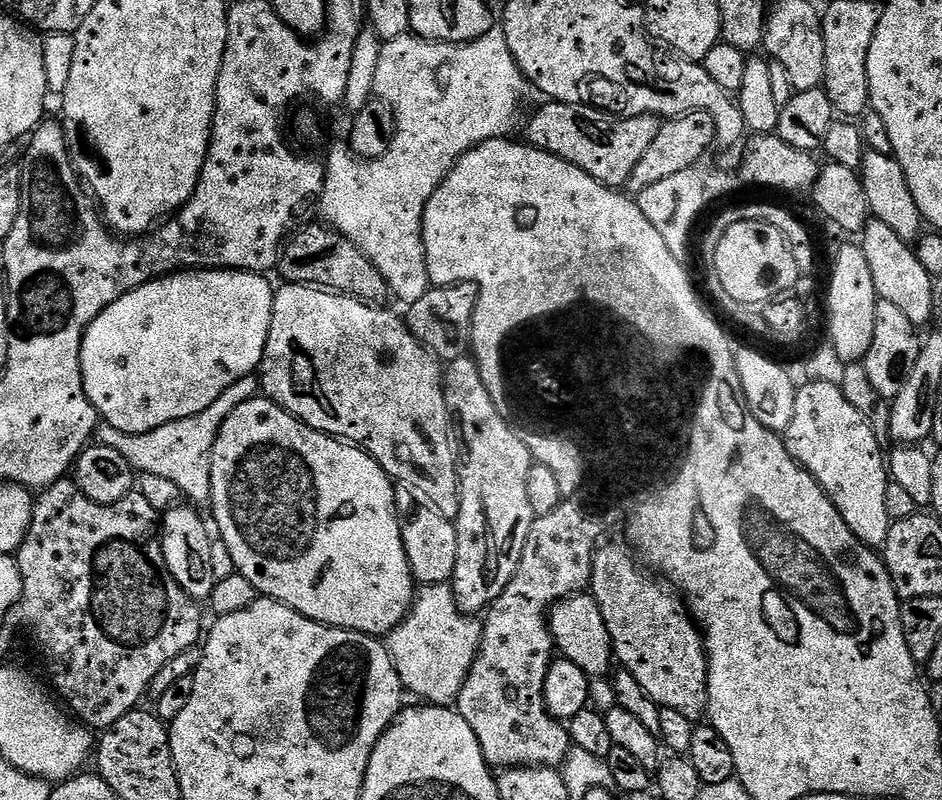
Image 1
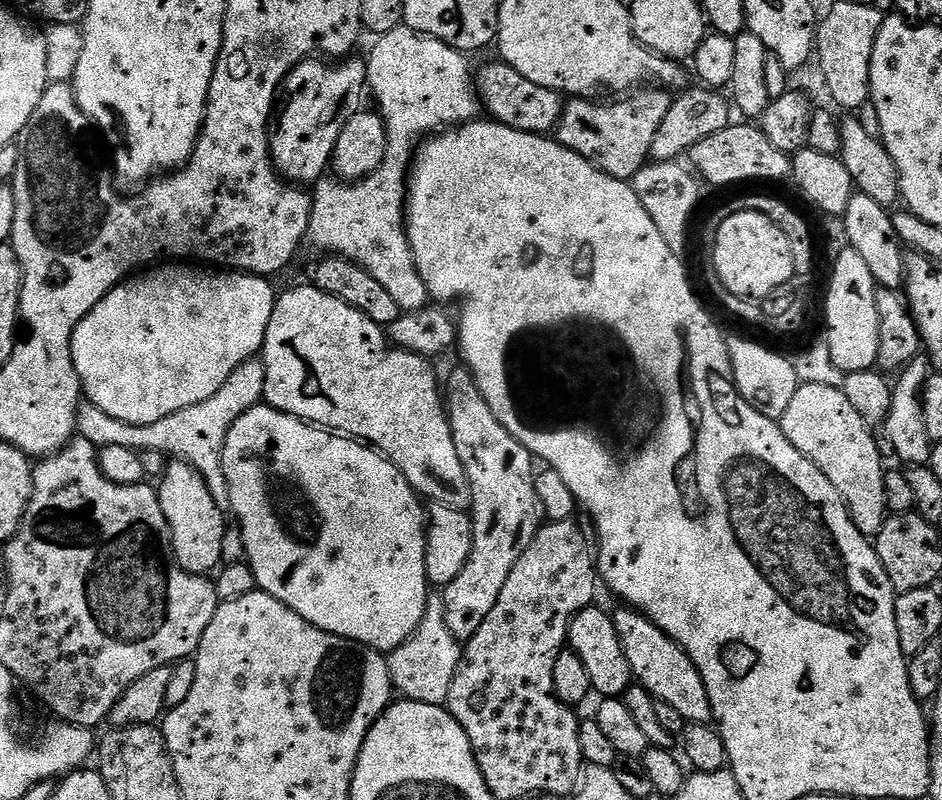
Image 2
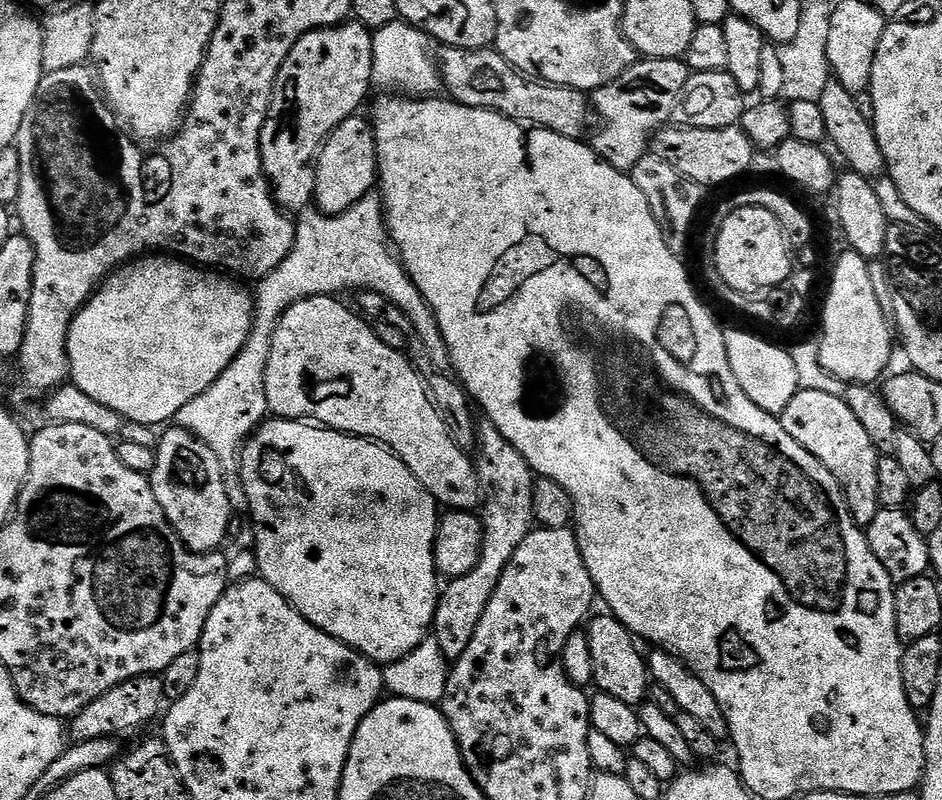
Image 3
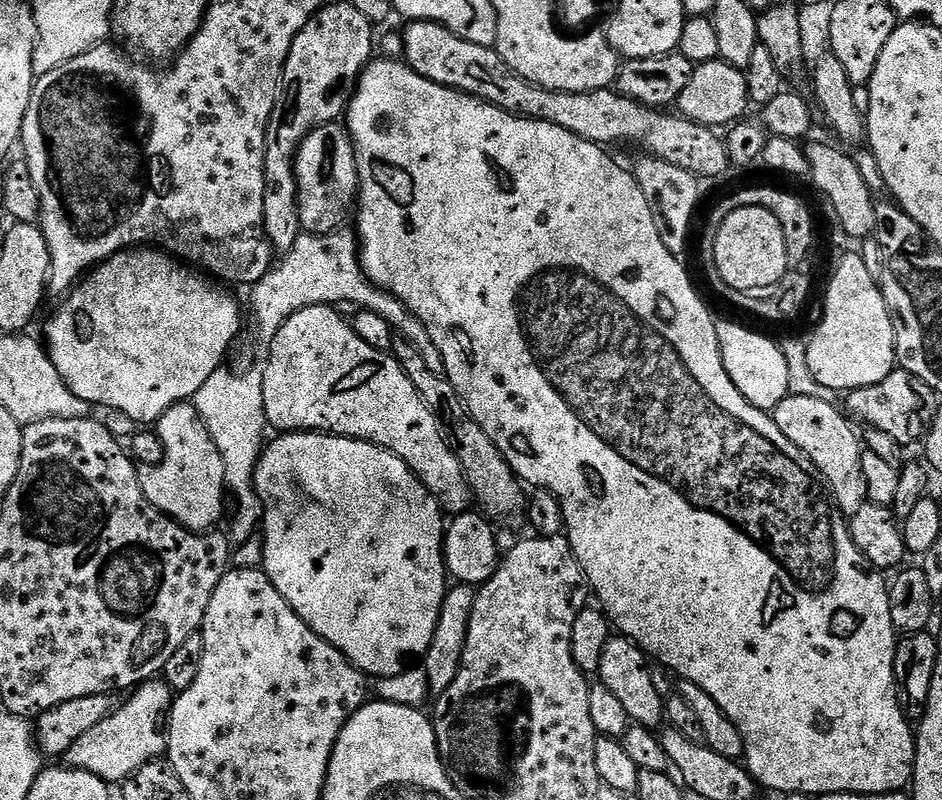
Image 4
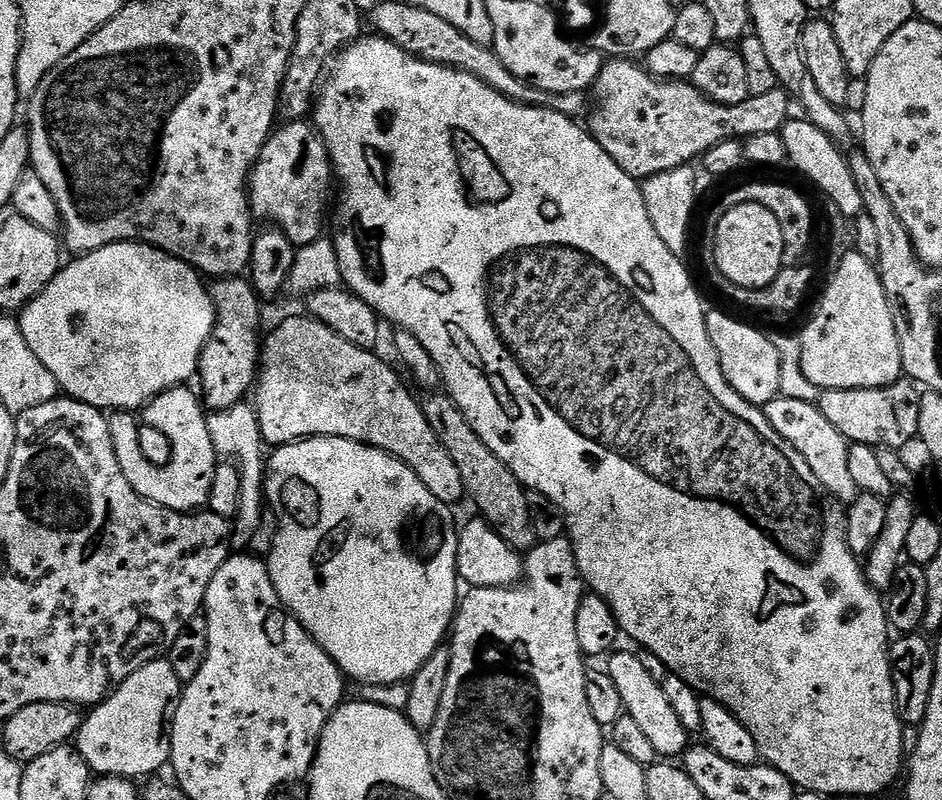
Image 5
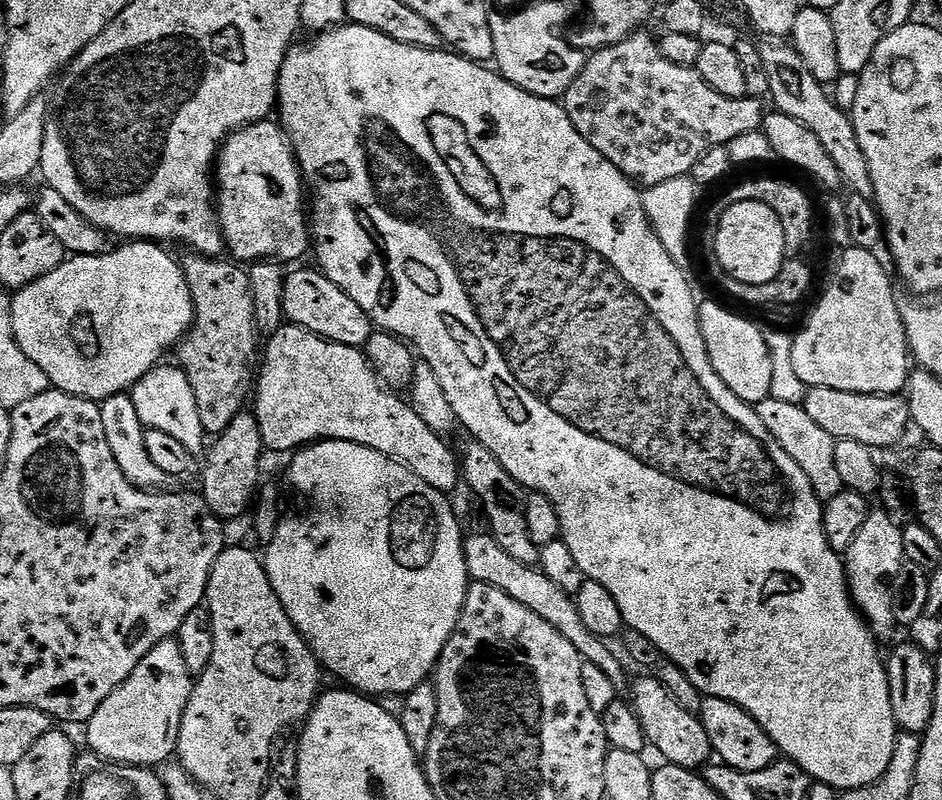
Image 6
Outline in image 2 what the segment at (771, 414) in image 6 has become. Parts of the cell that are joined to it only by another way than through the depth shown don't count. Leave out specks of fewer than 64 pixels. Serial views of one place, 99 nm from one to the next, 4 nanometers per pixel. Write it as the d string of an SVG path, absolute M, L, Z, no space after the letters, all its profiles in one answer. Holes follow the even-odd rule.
M800 384L794 398L790 398L790 406L786 406L786 414L779 417L778 423L797 450L819 462L836 485L844 486L847 480L853 479L848 492L846 488L846 503L852 514L852 521L865 536L875 537L886 519L886 472L880 468L864 468L860 476L856 476L854 469L844 465L860 464L863 460L868 464L876 464L880 460L880 452L876 449L875 442L867 440L864 436L858 437L856 441L844 441L844 436L840 432L860 432L865 430L866 423L844 396L843 391L822 384Z

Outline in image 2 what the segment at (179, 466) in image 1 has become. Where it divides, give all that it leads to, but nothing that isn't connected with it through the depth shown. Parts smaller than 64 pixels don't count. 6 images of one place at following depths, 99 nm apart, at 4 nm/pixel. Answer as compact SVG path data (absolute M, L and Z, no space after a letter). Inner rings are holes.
M253 358L238 366L234 374L230 374L230 378L222 382L222 390L206 398L206 402L186 406L186 410L178 410L153 424L136 428L133 424L127 424L118 418L110 418L110 414L106 414L106 410L102 410L96 404L84 402L81 403L79 416L76 417L76 426L79 435L95 444L97 449L106 446L126 446L137 450L153 448L156 452L165 452L168 458L187 460L203 473L205 480L215 482L222 476L220 459L230 426L234 426L234 422L238 422L238 418L246 414L246 410L255 408L264 400L265 386L266 366L263 359Z

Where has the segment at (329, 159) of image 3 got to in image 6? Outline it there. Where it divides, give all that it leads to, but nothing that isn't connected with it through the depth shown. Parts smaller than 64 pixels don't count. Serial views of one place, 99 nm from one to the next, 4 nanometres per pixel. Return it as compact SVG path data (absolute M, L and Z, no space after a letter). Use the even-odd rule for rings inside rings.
M275 119L259 120L257 124L248 124L245 128L239 128L233 132L220 146L220 151L214 165L214 188L218 193L218 215L220 217L220 228L224 231L224 242L227 251L233 252L235 259L240 262L271 261L275 258L280 262L286 260L300 260L310 252L310 220L306 215L306 185L304 177L300 175L300 163L296 160L296 149L288 138L288 133Z

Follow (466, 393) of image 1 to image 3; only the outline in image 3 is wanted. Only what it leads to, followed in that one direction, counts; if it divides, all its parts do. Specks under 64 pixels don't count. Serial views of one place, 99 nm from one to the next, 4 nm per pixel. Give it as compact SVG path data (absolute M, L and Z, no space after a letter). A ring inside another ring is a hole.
M481 424L481 428L480 425L478 428L478 443L474 448L474 467L476 475L480 477L484 508L482 554L478 566L474 566L470 574L449 579L445 588L443 585L436 601L436 617L430 629L449 662L462 658L466 646L470 646L470 638L474 638L474 630L478 630L478 622L482 622L482 610L486 610L486 602L490 602L498 586L498 578L502 578L502 570L506 570L510 558L514 558L514 550L518 550L518 546L522 546L524 539L534 530L533 470L526 458L522 458L522 454L518 454L516 448L506 442L504 435L493 424Z

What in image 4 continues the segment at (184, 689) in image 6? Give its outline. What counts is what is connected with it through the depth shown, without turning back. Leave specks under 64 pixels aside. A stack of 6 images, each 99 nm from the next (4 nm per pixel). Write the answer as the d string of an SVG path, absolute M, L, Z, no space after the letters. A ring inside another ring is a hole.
M153 678L144 681L129 696L132 697L121 708L120 705L113 707L111 714L102 718L94 730L86 730L86 734L82 734L82 738L70 746L66 760L71 767L80 768L109 782L123 782L142 765L165 755L168 746L166 725L174 699L171 686L164 683L163 679Z

